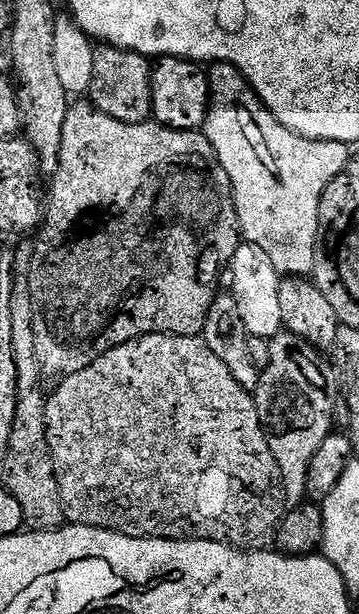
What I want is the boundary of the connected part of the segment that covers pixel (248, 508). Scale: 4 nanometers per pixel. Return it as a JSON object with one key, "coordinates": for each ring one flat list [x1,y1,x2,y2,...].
{"coordinates":[[146,335,140,339,134,339,125,345,117,345,109,353,97,357,97,361,93,361,93,365,81,369,81,373,73,373,67,376,56,387,59,388,56,389,55,395,53,391,53,394,47,400,47,444,51,450,53,469,63,502,63,513,68,524,80,523,86,527,116,531,134,539,204,539,214,543,223,543,227,547,235,547,238,551,261,551,272,546,277,529,289,507,287,500,283,498,283,482,281,481,281,469,277,465,277,457,273,457,273,453,267,444,267,435,263,432,254,394,246,391,241,385,237,385,237,381,233,381,233,373,229,373,229,369,225,369,221,357,217,357,217,353,213,353,213,349,209,349,209,345,203,342,202,338,194,335]]}

